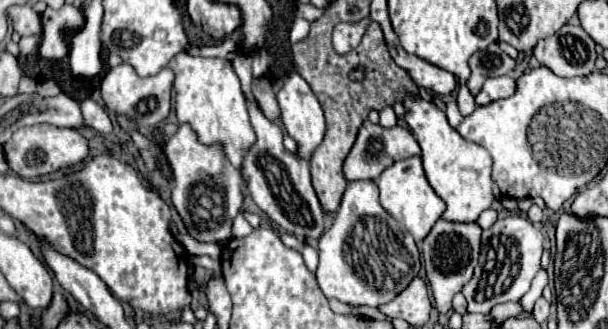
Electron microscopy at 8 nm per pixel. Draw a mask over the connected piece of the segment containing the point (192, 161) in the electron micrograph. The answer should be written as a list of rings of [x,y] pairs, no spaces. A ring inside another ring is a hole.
[[[180,125],[178,133],[166,141],[164,153],[174,171],[172,203],[182,217],[188,233],[200,243],[216,243],[220,239],[230,239],[230,227],[234,217],[240,213],[242,195],[242,175],[232,169],[230,161],[220,153],[220,149],[204,149],[196,141],[196,133],[188,125]]]

